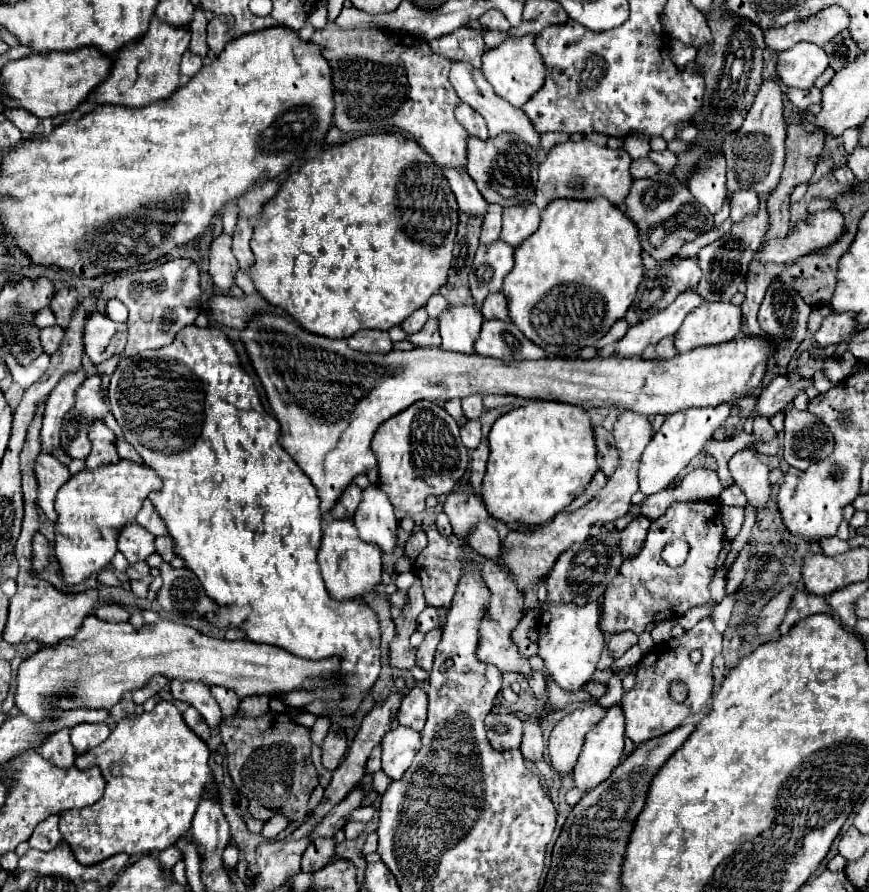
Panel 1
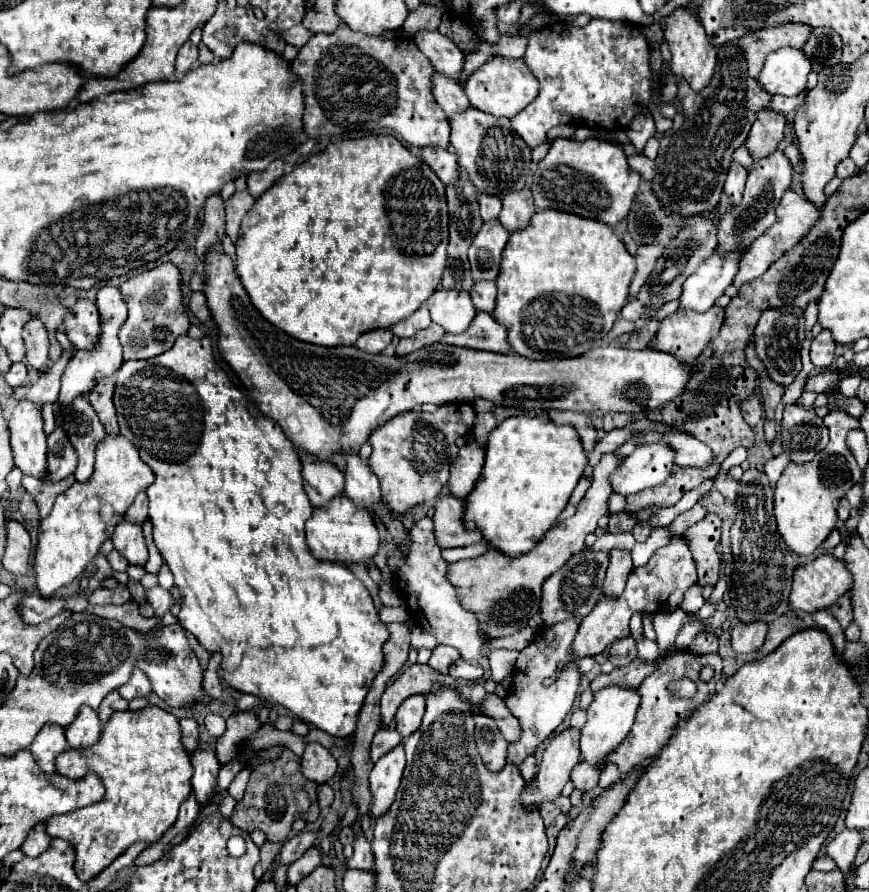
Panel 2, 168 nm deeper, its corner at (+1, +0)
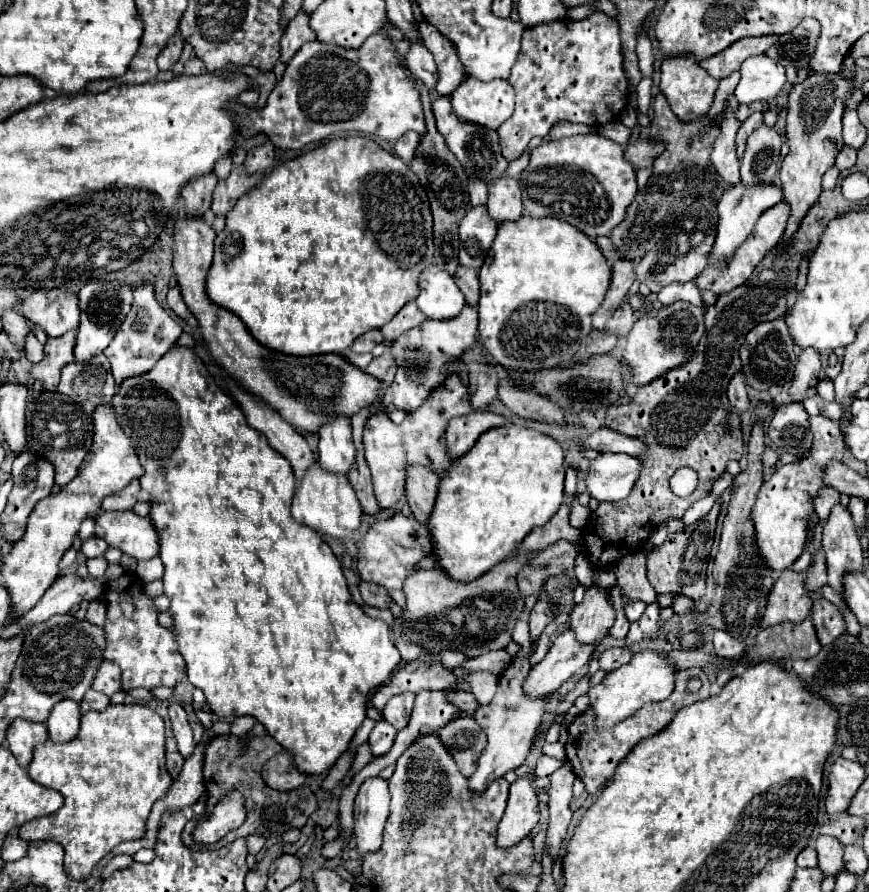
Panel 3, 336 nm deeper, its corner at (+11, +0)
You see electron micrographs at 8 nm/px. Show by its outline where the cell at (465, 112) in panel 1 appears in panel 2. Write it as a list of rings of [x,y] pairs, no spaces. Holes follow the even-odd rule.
[[[434,74],[434,96],[436,102],[440,104],[440,108],[452,116],[456,112],[464,112],[470,108],[470,100],[464,94],[462,86],[456,86],[456,82],[452,82],[452,78],[444,78],[442,74]]]

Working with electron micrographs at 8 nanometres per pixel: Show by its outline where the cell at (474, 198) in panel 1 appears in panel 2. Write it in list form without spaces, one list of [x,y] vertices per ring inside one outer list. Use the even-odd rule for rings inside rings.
[[[428,146],[428,148],[422,148],[422,160],[436,172],[436,176],[444,184],[456,184],[462,178],[458,158],[454,152],[448,152],[440,146],[434,146],[434,148]]]

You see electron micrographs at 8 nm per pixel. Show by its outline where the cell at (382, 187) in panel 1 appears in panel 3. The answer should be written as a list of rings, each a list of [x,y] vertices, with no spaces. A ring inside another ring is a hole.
[[[360,136],[338,138],[314,148],[294,160],[288,160],[274,168],[254,190],[244,194],[240,202],[226,214],[226,228],[216,236],[214,262],[206,276],[206,294],[210,302],[234,312],[250,334],[266,348],[288,354],[288,356],[318,356],[318,354],[340,354],[352,342],[368,330],[380,328],[384,322],[396,316],[400,308],[418,298],[418,274],[432,264],[434,242],[432,242],[432,218],[426,192],[422,190],[418,176],[396,156],[384,152],[376,142]]]

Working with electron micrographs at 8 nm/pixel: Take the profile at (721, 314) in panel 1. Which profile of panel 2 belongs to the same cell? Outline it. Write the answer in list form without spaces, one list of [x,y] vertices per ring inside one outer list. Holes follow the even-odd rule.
[[[712,306],[710,310],[706,310],[702,314],[700,312],[672,314],[660,322],[656,342],[652,346],[656,346],[658,350],[664,350],[664,352],[672,352],[680,360],[694,360],[702,354],[706,344],[718,336],[722,324],[724,324],[724,308],[722,306]]]

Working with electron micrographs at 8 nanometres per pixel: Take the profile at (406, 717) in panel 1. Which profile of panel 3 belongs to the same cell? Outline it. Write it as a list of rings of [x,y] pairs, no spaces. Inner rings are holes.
[[[402,692],[394,698],[390,698],[382,710],[384,720],[388,724],[392,724],[396,730],[402,730],[410,720],[410,714],[414,708],[414,698],[416,698],[416,694],[412,694],[412,692]]]

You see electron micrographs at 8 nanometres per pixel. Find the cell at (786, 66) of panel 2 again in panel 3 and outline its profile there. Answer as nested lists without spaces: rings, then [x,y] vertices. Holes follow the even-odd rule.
[[[766,54],[748,58],[740,66],[740,74],[742,78],[734,90],[740,104],[752,104],[758,100],[770,102],[786,84],[784,66],[768,58]]]

